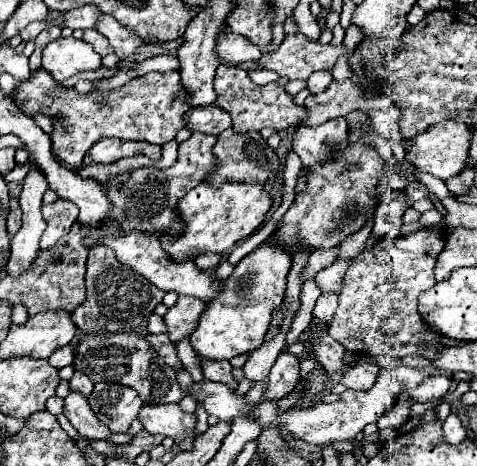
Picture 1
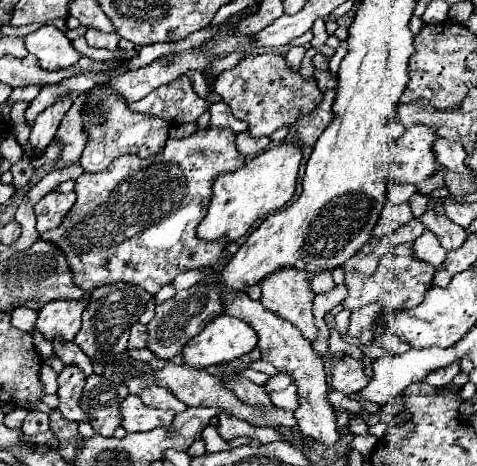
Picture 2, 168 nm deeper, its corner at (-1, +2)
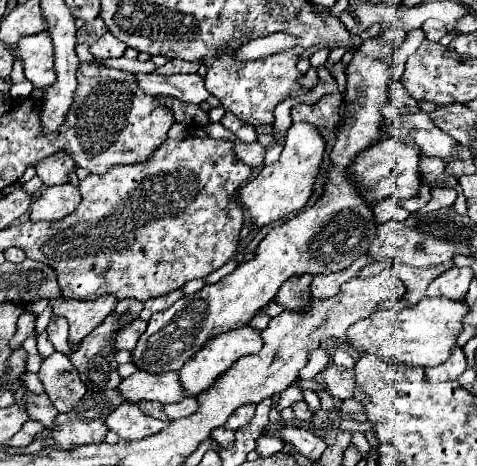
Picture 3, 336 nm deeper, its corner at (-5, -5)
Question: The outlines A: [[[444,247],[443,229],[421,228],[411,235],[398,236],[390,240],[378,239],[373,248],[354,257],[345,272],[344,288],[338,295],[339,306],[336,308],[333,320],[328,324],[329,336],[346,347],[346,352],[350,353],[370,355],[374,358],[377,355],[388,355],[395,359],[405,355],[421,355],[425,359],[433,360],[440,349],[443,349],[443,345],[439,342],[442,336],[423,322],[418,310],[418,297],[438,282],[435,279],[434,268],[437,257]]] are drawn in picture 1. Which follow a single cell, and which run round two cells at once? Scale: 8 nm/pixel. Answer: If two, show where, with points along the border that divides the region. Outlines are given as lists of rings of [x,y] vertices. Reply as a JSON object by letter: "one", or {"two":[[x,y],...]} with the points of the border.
{"A":"one"}

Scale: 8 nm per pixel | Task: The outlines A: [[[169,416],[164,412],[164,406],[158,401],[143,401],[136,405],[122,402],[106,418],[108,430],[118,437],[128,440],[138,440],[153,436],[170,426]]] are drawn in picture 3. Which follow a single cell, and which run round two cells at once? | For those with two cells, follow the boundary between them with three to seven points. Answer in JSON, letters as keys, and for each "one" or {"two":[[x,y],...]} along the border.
{"A":{"two":[[138,404],[147,415],[168,421]]}}

